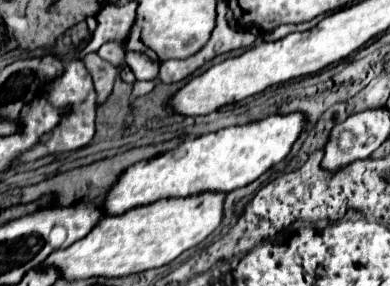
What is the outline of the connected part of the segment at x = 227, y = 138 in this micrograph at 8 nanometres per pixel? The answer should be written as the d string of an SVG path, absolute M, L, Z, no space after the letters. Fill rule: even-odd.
M302 112L270 114L244 126L230 126L218 132L190 138L174 150L130 166L114 184L114 188L110 188L110 192L106 194L104 210L108 216L116 216L124 214L134 206L150 204L160 198L182 198L190 194L200 194L204 190L230 192L242 188L254 182L274 164L282 162L290 154L300 134L306 130L306 124L308 116Z

